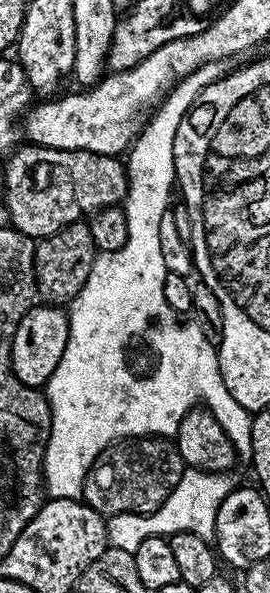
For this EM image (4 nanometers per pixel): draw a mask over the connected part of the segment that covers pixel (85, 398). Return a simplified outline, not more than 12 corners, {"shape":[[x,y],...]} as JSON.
{"shape":[[206,62],[124,162],[128,241],[95,257],[44,387],[50,498],[199,404],[251,459],[215,343],[164,300],[176,128]]}

